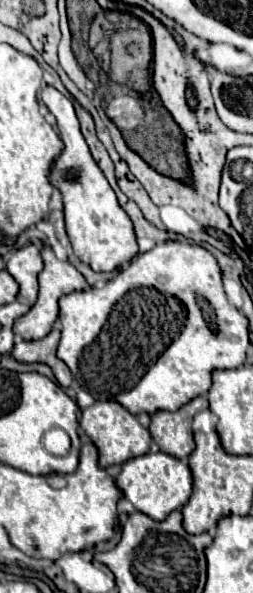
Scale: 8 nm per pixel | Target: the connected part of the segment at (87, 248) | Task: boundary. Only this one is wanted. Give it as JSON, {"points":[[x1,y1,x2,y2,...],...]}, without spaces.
{"points":[[46,85,42,89,40,97,46,103,46,107,50,109,50,113,56,117,58,133,60,133,60,139,64,141,64,149,54,159,52,169,50,169,50,183,62,195,66,231,68,231,72,249,80,257,82,263,90,265,98,273,116,271,124,261,130,261,138,253,132,221,126,215,126,211,120,207,116,193,112,191,108,179,104,177,102,169,98,167,98,163,94,161,94,157,80,133,80,123,74,113,72,101,50,85]]}

